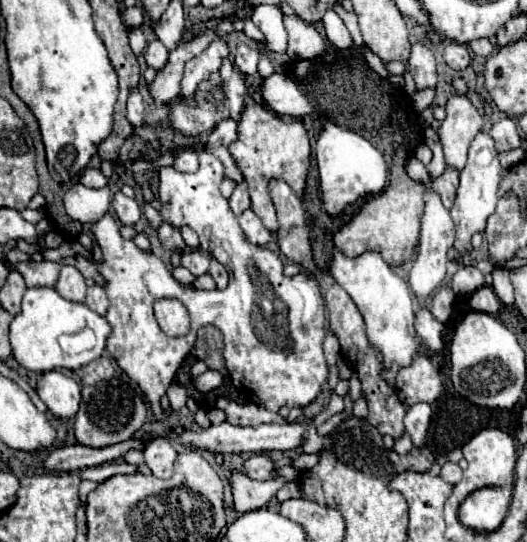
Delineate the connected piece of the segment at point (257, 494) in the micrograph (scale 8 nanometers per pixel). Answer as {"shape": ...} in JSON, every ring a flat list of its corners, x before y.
{"shape":[[282,467,282,479,274,479,274,483,258,483,242,471,232,471,230,483,234,495,234,509,238,513,244,513,244,509,260,509,276,495,276,491,284,483,294,479,298,479,298,471,294,467]]}

